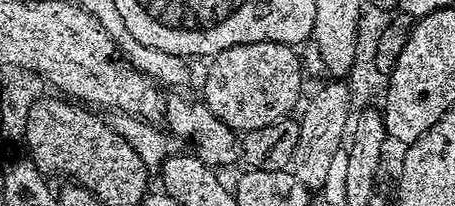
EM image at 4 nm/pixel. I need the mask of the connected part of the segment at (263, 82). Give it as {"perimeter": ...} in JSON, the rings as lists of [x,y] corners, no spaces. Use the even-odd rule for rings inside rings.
{"perimeter":[[[245,43],[232,45],[232,49],[224,49],[219,55],[209,60],[210,68],[206,71],[206,80],[202,83],[201,102],[224,125],[228,125],[235,133],[245,133],[252,129],[264,129],[264,125],[272,125],[276,121],[287,118],[290,111],[303,98],[302,95],[302,63],[293,46],[289,43]]]}

